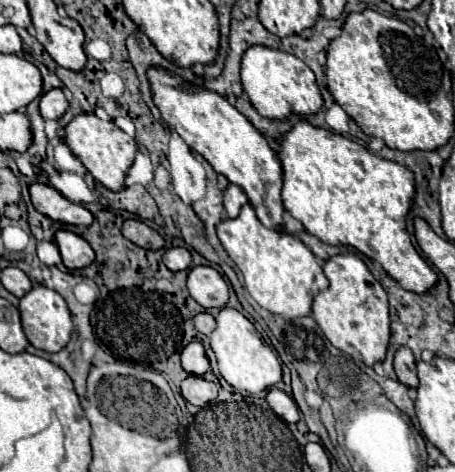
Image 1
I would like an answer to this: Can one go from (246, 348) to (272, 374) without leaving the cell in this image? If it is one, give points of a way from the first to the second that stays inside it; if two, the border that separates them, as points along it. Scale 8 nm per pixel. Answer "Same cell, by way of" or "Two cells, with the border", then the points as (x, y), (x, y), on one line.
Same cell, by way of (253, 367)

